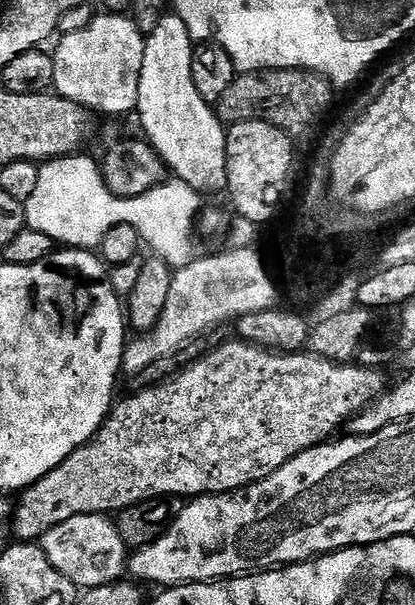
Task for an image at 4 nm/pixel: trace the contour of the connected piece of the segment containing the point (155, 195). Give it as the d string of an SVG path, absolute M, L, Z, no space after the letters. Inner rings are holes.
M83 156L56 158L41 163L38 167L38 179L32 196L24 204L26 207L27 227L36 232L44 232L56 244L66 248L80 250L94 250L104 240L104 232L114 226L131 226L136 230L139 241L151 249L150 252L157 258L163 259L171 269L182 269L193 261L192 228L197 225L202 210L201 195L191 186L172 180L164 182L135 198L118 198L106 186L99 163Z

